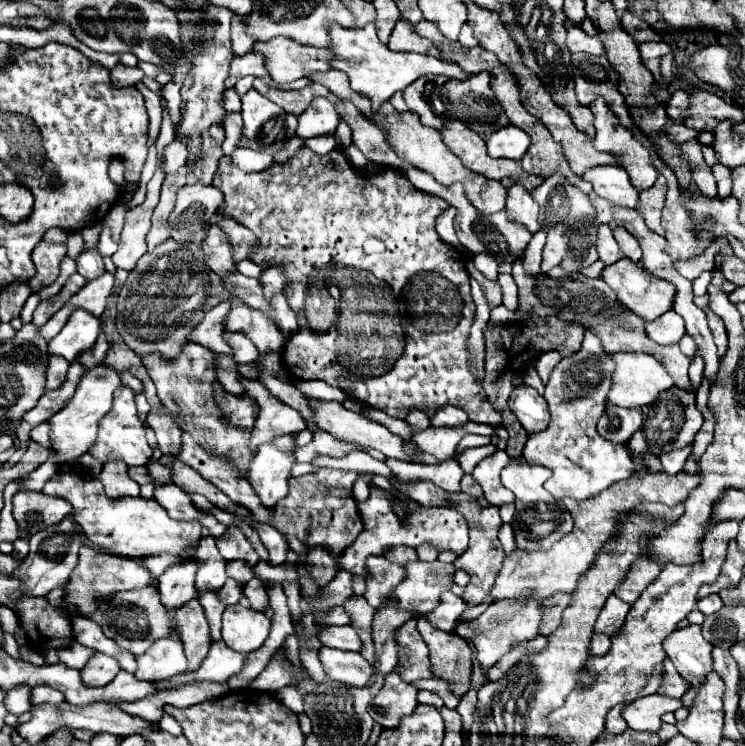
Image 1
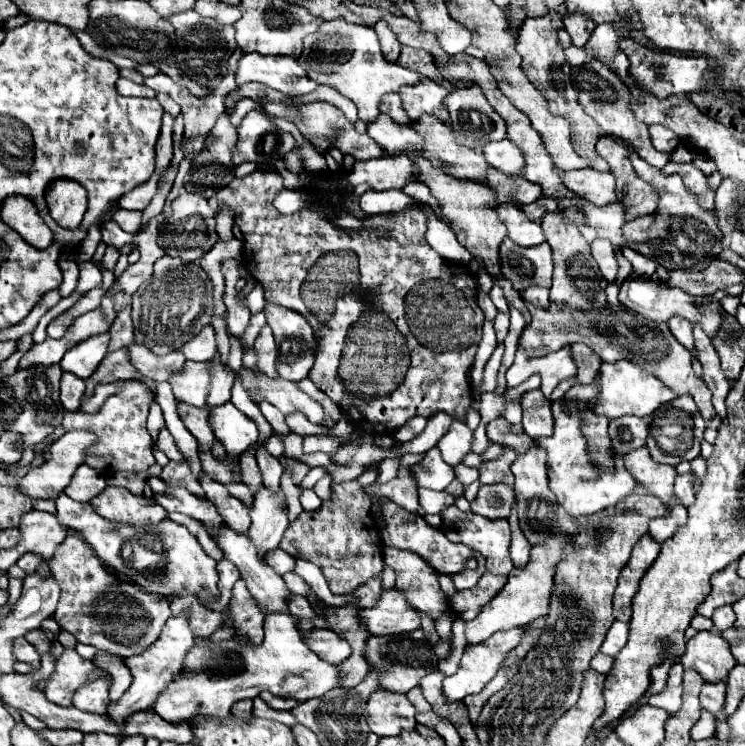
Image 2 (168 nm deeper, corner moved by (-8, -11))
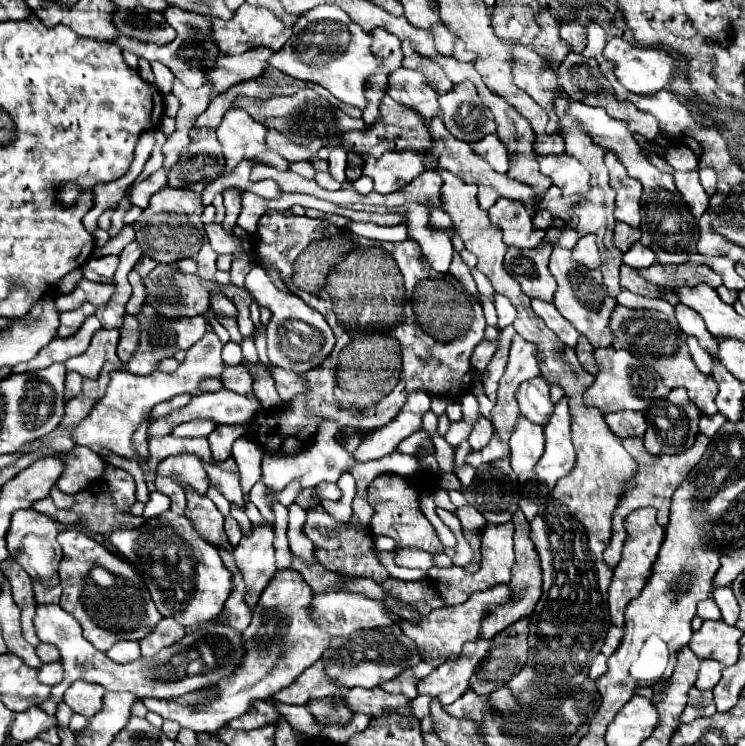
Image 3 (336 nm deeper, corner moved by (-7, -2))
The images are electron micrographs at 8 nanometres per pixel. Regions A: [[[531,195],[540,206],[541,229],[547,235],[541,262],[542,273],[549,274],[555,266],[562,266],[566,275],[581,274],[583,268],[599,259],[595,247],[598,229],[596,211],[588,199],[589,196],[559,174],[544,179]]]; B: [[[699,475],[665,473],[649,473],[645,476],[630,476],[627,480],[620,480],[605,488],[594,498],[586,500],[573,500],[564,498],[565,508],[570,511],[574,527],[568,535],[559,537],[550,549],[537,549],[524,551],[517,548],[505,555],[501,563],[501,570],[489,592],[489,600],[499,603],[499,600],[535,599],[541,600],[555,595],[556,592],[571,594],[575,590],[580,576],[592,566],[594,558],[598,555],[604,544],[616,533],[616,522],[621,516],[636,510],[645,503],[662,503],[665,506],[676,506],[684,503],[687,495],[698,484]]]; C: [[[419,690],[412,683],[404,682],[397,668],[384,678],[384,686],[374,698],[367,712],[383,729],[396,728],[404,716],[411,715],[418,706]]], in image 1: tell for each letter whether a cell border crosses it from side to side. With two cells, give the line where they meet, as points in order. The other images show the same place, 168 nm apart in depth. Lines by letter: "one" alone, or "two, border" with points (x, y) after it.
A: one
B: one
C: one

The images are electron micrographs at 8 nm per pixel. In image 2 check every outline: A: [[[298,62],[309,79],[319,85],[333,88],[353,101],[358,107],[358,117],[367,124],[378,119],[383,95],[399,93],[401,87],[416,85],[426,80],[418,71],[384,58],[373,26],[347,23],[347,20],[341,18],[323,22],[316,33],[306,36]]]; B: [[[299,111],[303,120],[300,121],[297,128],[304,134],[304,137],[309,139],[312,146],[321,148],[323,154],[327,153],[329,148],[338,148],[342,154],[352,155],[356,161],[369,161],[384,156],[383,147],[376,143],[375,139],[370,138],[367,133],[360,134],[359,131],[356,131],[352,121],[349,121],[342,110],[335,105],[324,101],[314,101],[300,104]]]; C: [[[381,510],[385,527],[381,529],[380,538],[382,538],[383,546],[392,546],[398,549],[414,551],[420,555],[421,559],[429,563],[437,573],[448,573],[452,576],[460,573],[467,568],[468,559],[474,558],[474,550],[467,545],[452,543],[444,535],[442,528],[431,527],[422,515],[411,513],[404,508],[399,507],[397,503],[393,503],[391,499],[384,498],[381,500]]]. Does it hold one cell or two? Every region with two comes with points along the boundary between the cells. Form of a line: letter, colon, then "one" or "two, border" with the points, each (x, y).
A: one
B: one
C: one

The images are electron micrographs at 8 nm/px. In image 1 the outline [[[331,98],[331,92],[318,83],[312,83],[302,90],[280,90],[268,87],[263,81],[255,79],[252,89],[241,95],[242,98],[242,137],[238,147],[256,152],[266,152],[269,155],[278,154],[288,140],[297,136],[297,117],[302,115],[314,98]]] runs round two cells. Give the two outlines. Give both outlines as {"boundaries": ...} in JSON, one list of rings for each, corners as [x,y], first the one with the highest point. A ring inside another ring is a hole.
{"boundaries":[[[[255,79],[252,89],[280,106],[287,114],[297,117],[306,111],[314,98],[331,98],[331,92],[318,83],[312,83],[302,90],[280,90],[277,87],[268,87],[263,81]]],[[[253,89],[242,94],[241,98],[242,111],[239,113],[242,114],[244,123],[238,147],[250,149],[258,153],[266,152],[266,154],[275,155],[279,153],[278,151],[285,146],[288,140],[292,140],[294,136],[297,136],[297,116],[287,114],[280,106],[277,106],[274,102]]]]}

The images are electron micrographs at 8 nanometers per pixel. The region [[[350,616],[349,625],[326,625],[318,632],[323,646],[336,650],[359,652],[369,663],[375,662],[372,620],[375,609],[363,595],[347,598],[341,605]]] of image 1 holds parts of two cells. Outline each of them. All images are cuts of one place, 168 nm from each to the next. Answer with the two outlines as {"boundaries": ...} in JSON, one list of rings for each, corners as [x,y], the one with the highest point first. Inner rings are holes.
{"boundaries":[[[[363,595],[356,596],[356,598],[347,598],[341,606],[350,616],[349,625],[356,630],[362,641],[359,653],[367,662],[374,663],[375,646],[372,639],[372,620],[375,609],[363,598]]],[[[326,625],[318,632],[320,642],[323,646],[336,650],[359,652],[362,646],[358,633],[352,626]]]]}

